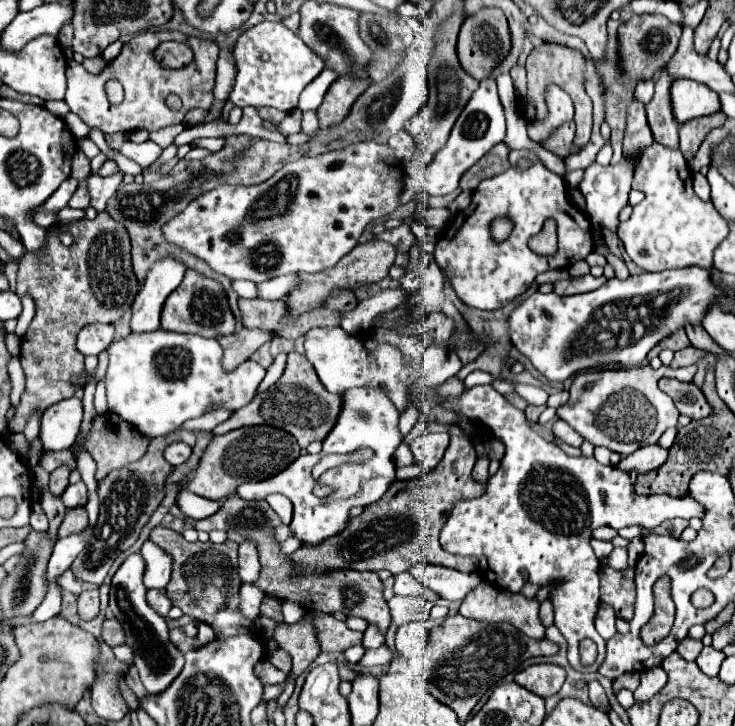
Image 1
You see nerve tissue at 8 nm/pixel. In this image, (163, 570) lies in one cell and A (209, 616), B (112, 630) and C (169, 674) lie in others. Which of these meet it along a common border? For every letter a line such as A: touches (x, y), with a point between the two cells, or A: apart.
A: touches (161, 548)
B: apart
C: touches (144, 570)

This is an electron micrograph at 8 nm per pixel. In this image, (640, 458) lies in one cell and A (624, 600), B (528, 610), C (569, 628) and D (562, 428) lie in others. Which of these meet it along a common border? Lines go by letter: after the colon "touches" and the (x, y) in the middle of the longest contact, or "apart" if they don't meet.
A: apart
B: apart
C: touches (622, 469)
D: apart

